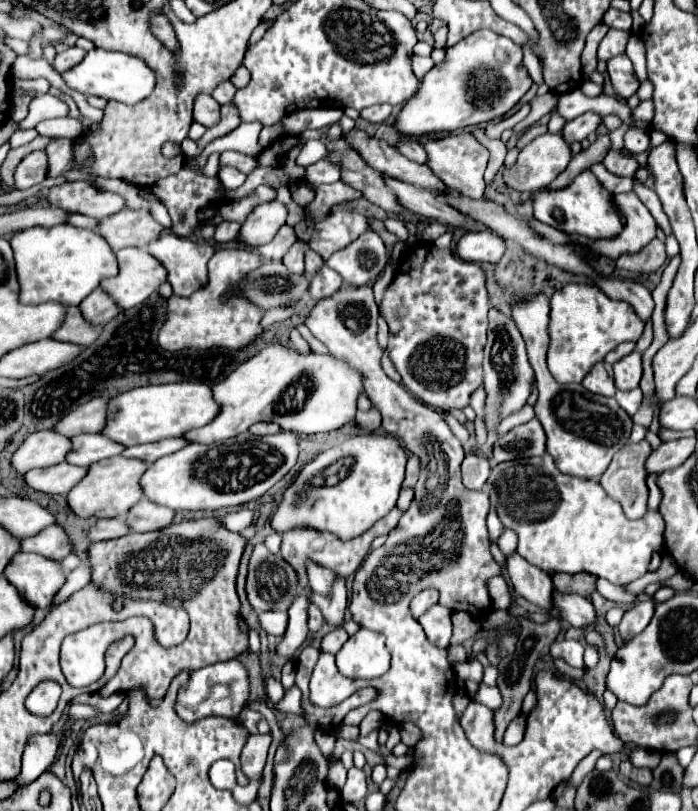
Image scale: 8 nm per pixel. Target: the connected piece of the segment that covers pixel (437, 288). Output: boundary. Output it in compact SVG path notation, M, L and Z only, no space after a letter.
M418 241L410 247L394 275L394 281L384 293L380 303L380 313L386 317L390 327L388 353L394 361L396 371L402 377L406 389L422 399L426 405L440 407L444 411L464 409L470 405L472 393L482 385L482 349L486 343L488 329L488 295L486 295L486 277L476 263L466 263L458 259L450 249L438 251L434 247L424 247L430 243Z

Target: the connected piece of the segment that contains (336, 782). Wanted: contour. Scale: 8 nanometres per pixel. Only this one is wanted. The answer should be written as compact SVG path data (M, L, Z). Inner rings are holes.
M338 760L337 763L329 769L328 784L332 788L340 791L345 785L346 779L347 770L344 768L341 760Z

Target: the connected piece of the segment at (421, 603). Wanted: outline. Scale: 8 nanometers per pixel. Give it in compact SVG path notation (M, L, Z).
M426 589L422 593L418 593L412 603L410 603L410 611L412 611L412 617L418 619L424 611L428 611L428 607L436 605L438 603L438 591L436 589Z

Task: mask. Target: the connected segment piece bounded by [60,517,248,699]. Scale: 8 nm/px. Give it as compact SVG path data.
M204 517L204 519L184 519L180 523L172 523L160 531L154 533L128 533L120 539L110 539L110 541L98 541L88 547L88 561L92 567L92 583L100 583L104 591L124 591L124 595L132 595L136 601L164 601L172 607L186 607L188 617L190 617L190 631L186 641L180 647L170 647L164 649L160 647L154 638L154 630L151 621L146 617L130 618L119 623L104 622L88 627L80 631L78 635L70 635L62 643L62 653L60 653L60 665L66 681L72 687L86 687L102 677L102 663L108 647L116 643L116 639L122 639L124 635L132 635L135 638L133 649L122 660L122 671L116 673L112 681L108 681L98 693L102 697L110 697L114 693L130 693L134 689L144 691L148 699L164 699L172 679L182 671L194 671L202 669L206 665L218 663L218 661L228 661L234 659L236 655L244 653L248 649L248 629L240 629L240 599L236 593L236 577L238 577L238 567L240 559L246 549L246 537L240 533L228 531L224 523L218 517Z

